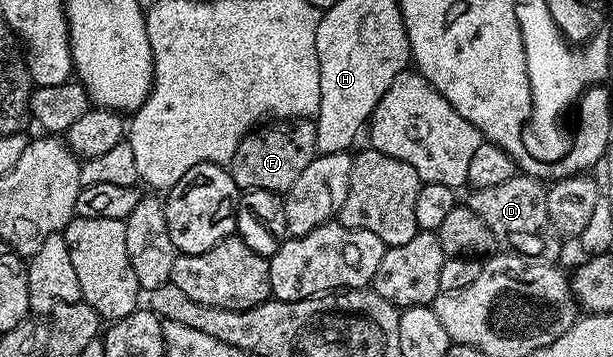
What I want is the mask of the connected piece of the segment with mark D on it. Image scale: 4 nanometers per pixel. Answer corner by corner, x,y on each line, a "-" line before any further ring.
516,174
508,178
508,182
500,182
500,186
473,189
469,193
468,207
484,218
484,226
492,230
503,249
517,252
519,256
554,262
559,259
563,241
550,225
546,190
547,185
539,177

